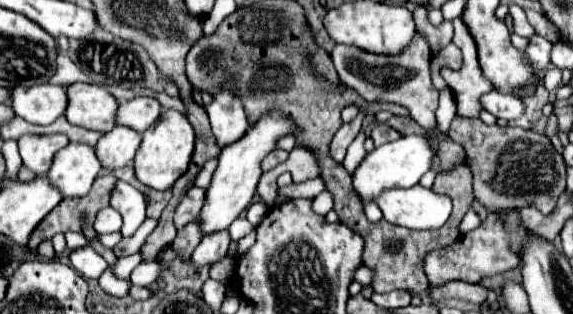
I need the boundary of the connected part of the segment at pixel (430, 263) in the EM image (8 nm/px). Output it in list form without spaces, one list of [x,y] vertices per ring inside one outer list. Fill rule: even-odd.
[[[489,214],[487,220],[479,228],[475,228],[467,234],[461,234],[453,246],[433,250],[433,254],[425,256],[425,274],[431,284],[441,284],[447,280],[481,282],[485,276],[501,274],[501,272],[517,268],[517,266],[519,266],[519,258],[509,250],[507,234],[495,214]]]

